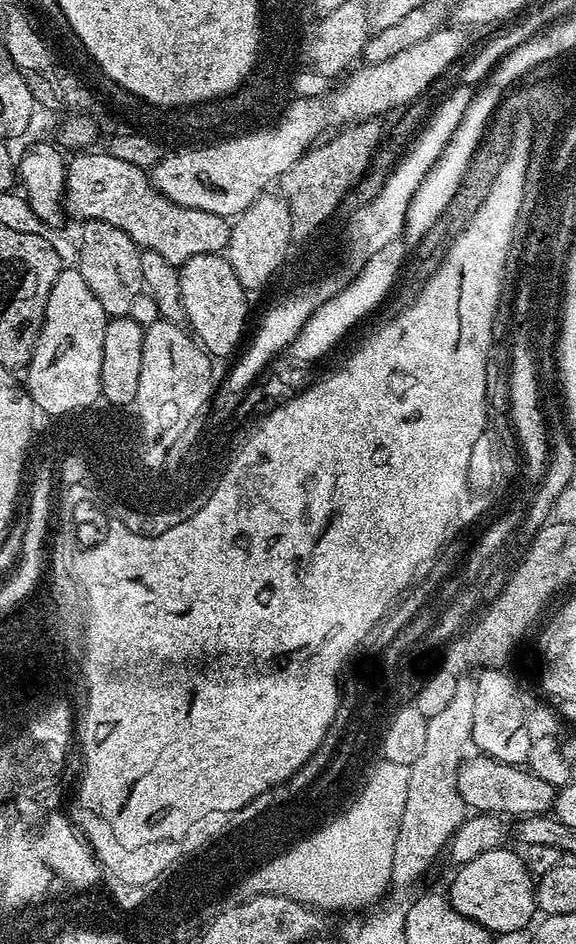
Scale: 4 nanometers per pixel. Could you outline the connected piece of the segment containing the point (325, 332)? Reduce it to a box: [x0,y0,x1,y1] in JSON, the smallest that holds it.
[287,258,400,362]

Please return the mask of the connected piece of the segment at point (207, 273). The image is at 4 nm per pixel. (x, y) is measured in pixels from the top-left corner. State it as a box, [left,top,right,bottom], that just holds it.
[180,252,248,358]

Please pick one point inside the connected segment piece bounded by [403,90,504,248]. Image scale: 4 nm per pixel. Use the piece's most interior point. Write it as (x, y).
(440, 186)

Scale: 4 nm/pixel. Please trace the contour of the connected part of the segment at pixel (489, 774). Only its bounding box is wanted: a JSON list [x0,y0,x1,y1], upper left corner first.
[458,755,557,818]

